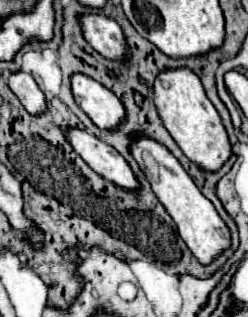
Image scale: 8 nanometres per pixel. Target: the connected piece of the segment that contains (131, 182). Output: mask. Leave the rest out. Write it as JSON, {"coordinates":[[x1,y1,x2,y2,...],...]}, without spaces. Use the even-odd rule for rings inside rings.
{"coordinates":[[70,128,68,130,68,140,72,148,82,156,82,160,98,172,104,180,112,182,124,192,136,192,142,188,138,178,134,176,130,164,106,142,90,134,88,130,78,130]]}

